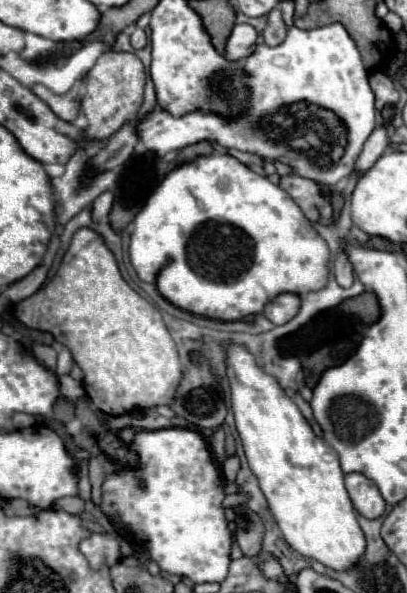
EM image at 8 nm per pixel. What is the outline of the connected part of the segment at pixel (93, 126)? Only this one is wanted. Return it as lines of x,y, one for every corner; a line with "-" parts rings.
106,51
96,65
88,71
88,85
86,95
80,103
82,113
88,117
88,135
92,139
108,139
114,135
124,123
132,123
138,119
138,109
144,101
144,85
146,85
146,71
142,61
134,53
116,53

